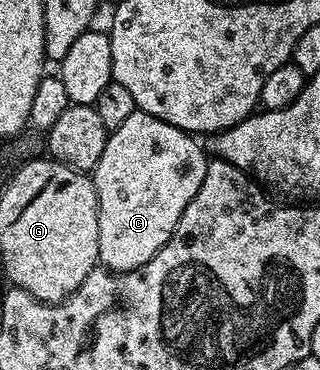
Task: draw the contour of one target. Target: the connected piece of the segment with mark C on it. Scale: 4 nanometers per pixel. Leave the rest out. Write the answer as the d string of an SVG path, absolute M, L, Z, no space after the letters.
M141 111L128 115L120 127L109 130L104 155L100 155L100 163L96 163L92 170L98 200L98 259L101 268L112 273L139 269L156 255L156 251L160 251L160 247L164 247L164 243L168 243L176 223L180 223L180 215L184 215L184 207L188 207L192 195L196 195L200 183L204 183L208 154L194 141L197 140L183 129Z

